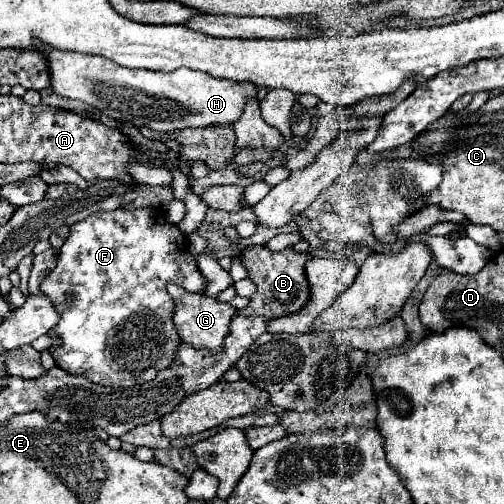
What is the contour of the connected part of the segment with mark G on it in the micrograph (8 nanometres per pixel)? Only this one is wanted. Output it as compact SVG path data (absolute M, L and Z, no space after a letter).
M168 285L168 295L176 303L176 313L174 313L174 325L180 333L180 339L194 349L208 349L212 355L220 353L224 349L224 339L230 333L230 321L236 315L236 309L230 303L218 303L216 299L208 295L196 295L190 293L178 285Z

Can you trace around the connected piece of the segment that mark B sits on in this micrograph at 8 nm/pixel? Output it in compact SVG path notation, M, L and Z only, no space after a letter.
M252 245L246 247L240 255L242 263L248 269L248 277L256 283L258 291L256 295L250 299L248 307L242 309L240 313L244 315L262 315L266 319L274 319L280 315L290 315L300 311L308 297L310 297L310 287L306 281L306 271L304 271L304 263L310 259L308 253L298 253L294 249L284 249L284 251L270 251L264 245Z

